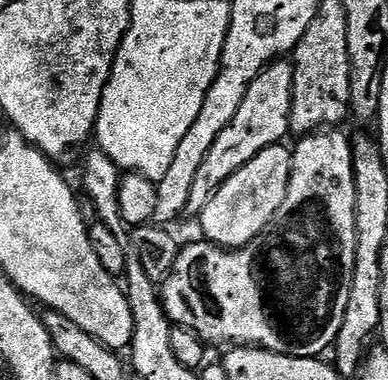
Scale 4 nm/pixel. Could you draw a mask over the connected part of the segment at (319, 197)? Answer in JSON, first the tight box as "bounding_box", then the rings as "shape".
{"bounding_box":[159,130,357,358],"shape":[[[322,130],[320,132],[311,132],[307,136],[300,137],[296,141],[297,145],[292,145],[291,151],[293,161],[291,162],[291,174],[289,175],[289,185],[287,186],[287,195],[283,198],[283,202],[279,206],[276,219],[281,220],[281,232],[273,232],[269,230],[260,237],[259,243],[254,242],[245,245],[243,248],[219,248],[215,244],[208,242],[200,242],[201,244],[189,244],[180,249],[177,253],[177,261],[171,270],[171,274],[165,279],[165,283],[160,285],[159,293],[161,296],[161,304],[165,308],[165,316],[169,319],[169,323],[178,328],[189,328],[192,332],[197,332],[199,338],[205,341],[206,345],[225,344],[224,346],[244,346],[247,348],[265,348],[268,352],[278,352],[279,354],[287,354],[288,356],[315,356],[318,358],[326,355],[325,351],[332,349],[337,343],[337,335],[343,326],[343,318],[347,314],[347,298],[351,298],[351,282],[355,274],[355,246],[357,245],[357,223],[355,222],[355,170],[353,169],[353,140],[350,137],[345,137],[341,130]]]}

